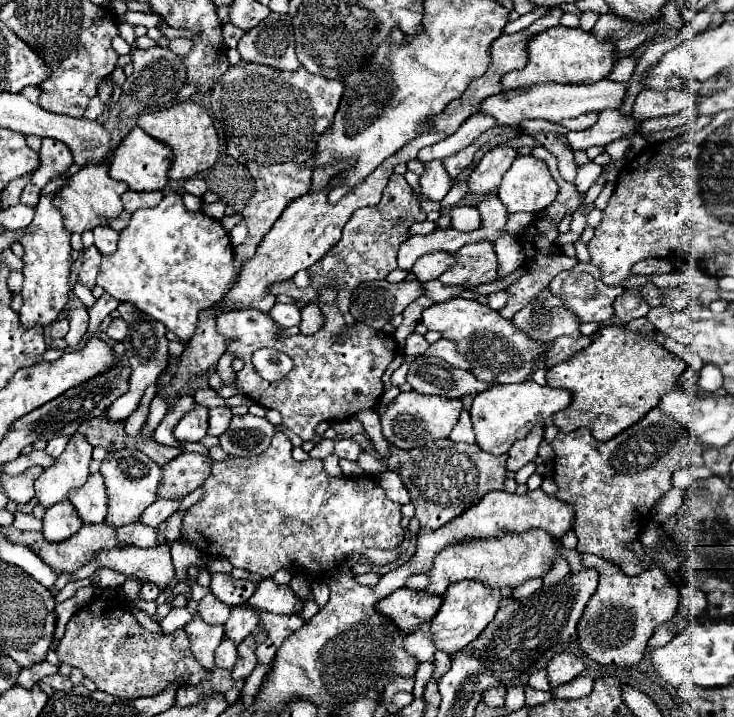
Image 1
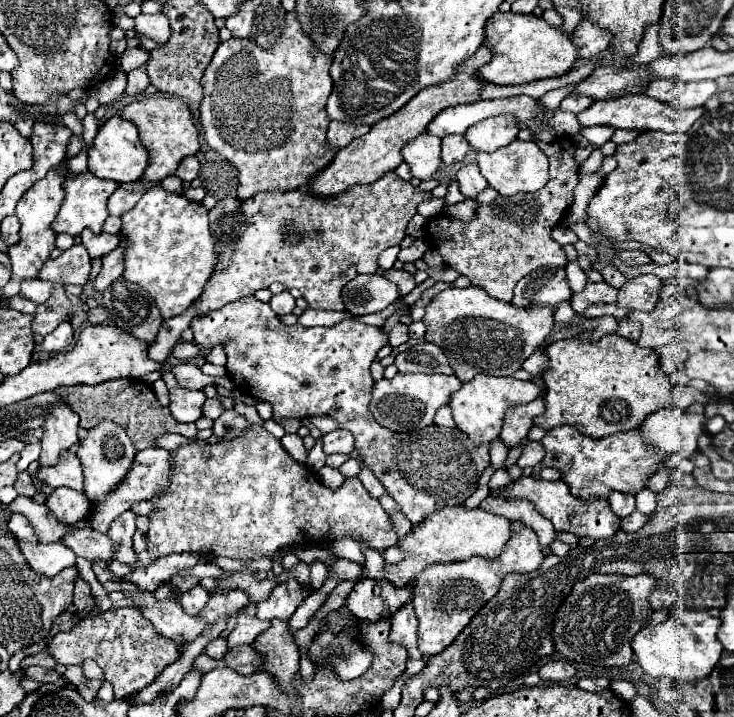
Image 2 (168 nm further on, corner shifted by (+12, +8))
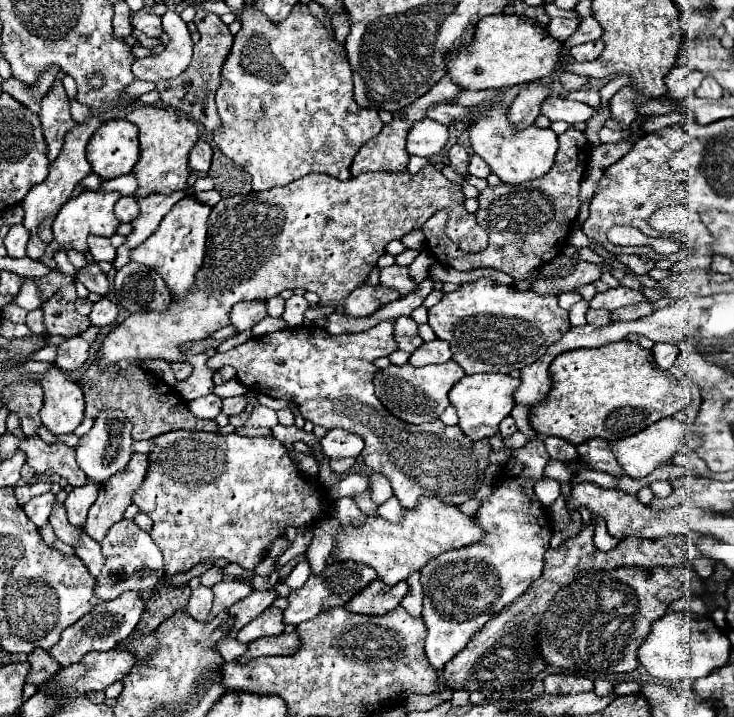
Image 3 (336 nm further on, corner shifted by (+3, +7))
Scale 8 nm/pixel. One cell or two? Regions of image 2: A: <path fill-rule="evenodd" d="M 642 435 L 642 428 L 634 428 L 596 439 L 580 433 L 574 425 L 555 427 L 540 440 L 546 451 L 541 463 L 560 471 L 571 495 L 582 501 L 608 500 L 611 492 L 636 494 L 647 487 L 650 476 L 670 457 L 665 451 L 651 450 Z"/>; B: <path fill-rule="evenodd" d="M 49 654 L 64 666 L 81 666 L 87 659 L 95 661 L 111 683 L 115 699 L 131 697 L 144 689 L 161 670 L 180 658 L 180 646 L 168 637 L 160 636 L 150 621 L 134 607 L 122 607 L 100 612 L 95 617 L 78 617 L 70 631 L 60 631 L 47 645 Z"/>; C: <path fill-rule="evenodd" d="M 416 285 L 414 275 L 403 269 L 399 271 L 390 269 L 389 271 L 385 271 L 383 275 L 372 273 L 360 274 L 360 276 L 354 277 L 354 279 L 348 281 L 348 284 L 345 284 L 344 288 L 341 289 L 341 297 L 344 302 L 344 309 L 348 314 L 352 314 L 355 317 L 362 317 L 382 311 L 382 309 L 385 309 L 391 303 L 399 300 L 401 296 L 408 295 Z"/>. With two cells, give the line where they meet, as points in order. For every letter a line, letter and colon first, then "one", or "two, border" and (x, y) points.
A: one
B: one
C: two, border (383, 276), (395, 284), (397, 291), (401, 295)

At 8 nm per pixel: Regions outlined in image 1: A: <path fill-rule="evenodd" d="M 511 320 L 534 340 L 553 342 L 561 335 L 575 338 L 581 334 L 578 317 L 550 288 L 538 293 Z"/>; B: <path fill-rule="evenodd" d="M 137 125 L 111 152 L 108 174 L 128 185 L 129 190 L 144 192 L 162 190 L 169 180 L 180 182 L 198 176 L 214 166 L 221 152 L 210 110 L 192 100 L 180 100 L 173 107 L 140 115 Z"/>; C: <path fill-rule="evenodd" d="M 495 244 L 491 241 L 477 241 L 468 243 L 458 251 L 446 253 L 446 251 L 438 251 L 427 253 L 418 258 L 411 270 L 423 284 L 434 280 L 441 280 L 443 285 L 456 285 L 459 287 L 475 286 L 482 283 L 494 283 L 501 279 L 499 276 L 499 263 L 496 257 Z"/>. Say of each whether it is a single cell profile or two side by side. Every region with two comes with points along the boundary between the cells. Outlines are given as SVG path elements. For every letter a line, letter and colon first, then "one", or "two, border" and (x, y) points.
A: one
B: two, border (137, 126), (171, 150), (171, 163), (167, 169), (168, 180)
C: two, border (453, 253), (454, 262), (439, 278)

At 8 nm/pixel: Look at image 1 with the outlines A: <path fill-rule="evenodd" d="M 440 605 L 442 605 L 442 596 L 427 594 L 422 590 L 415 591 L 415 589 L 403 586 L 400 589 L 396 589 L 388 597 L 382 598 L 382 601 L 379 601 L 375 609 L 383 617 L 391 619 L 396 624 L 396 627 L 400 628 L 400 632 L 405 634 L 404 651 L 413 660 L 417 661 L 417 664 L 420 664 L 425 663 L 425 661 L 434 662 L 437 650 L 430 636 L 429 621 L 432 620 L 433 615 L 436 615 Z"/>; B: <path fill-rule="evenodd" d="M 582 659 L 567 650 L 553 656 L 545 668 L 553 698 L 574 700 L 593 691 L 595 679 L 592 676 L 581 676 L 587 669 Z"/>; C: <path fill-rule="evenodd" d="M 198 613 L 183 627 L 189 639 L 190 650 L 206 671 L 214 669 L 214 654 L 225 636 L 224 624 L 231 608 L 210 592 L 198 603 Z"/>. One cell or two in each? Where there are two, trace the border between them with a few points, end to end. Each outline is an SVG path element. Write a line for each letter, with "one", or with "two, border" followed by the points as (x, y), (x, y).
A: two, border (428, 622), (421, 622), (405, 634)
B: two, border (580, 676), (575, 676), (567, 683), (559, 684), (552, 691)
C: two, border (196, 614), (206, 622), (223, 626)

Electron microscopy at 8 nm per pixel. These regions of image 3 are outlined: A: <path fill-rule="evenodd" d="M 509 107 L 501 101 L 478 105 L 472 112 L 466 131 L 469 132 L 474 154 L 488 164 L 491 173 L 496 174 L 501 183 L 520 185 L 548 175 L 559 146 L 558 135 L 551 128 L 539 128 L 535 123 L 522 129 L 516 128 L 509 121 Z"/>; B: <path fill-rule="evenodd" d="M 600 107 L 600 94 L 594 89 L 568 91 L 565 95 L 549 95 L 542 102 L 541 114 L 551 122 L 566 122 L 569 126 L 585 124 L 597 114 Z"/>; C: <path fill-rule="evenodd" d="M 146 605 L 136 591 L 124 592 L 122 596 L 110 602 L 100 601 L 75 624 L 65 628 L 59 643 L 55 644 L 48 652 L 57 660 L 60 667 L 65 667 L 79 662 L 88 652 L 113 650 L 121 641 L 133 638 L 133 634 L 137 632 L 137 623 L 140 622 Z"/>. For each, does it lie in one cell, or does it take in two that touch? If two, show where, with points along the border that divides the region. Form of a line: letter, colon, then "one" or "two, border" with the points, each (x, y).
A: one
B: two, border (565, 95), (568, 99), (580, 101), (597, 108)
C: one

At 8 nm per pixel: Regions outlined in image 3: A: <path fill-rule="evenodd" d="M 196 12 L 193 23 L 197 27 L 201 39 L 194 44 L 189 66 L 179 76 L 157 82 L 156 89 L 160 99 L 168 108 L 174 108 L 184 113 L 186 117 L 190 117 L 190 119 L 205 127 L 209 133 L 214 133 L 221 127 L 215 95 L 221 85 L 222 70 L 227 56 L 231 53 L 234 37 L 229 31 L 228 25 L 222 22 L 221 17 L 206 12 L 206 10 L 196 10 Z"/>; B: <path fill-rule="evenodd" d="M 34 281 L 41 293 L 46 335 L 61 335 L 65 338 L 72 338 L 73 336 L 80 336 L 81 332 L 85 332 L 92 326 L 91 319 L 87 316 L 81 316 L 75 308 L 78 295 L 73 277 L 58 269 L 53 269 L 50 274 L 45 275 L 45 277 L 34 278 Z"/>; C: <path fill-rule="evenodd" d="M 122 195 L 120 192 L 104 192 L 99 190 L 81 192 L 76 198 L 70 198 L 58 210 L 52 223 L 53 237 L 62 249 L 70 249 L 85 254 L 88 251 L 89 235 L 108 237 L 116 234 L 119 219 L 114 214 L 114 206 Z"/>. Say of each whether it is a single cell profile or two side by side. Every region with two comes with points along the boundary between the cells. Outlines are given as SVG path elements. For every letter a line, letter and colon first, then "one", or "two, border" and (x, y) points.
A: one
B: two, border (73, 284), (65, 285), (42, 303)
C: one

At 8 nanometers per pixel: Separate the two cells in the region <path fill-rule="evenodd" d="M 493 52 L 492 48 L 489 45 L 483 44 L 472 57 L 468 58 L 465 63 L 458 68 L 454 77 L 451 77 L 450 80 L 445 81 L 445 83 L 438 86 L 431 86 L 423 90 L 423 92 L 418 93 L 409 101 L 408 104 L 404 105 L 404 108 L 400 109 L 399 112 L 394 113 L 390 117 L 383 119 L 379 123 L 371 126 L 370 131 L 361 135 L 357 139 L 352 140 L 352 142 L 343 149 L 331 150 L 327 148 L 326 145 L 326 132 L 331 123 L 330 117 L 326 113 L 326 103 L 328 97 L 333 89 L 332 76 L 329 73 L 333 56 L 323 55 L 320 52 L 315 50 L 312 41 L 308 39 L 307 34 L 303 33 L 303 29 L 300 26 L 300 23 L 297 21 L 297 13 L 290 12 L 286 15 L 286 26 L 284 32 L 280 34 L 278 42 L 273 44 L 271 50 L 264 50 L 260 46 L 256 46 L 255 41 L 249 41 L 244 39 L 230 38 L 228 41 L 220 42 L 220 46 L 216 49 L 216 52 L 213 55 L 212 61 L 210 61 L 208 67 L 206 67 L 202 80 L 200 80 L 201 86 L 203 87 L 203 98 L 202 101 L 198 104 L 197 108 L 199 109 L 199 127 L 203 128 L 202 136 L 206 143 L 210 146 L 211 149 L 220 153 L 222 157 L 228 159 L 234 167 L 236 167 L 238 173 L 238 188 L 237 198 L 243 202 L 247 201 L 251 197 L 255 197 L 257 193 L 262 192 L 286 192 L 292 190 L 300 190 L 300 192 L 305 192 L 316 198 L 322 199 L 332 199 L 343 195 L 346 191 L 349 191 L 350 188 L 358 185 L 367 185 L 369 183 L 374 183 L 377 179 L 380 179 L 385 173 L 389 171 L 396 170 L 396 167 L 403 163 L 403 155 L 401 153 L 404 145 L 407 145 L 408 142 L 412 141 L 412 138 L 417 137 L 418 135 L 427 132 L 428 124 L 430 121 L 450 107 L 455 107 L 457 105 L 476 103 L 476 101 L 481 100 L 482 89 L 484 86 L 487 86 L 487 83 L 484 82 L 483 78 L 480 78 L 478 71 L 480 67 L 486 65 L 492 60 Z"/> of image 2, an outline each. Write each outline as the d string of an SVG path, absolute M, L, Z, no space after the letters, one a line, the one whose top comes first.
M290 12L286 15L286 26L284 32L280 34L278 42L273 44L271 50L264 50L260 46L256 46L255 41L244 39L230 38L228 41L220 42L220 46L216 49L212 61L206 67L202 80L200 80L203 87L203 98L198 104L199 109L199 127L203 128L202 136L211 149L220 153L222 157L228 159L238 173L238 188L237 198L243 202L251 197L255 197L257 193L262 192L286 192L292 190L299 190L307 186L307 182L311 177L314 177L318 171L324 169L332 158L337 153L337 150L331 150L326 145L326 132L331 123L330 117L326 113L326 103L328 97L333 89L332 76L329 73L333 56L323 55L315 50L312 41L308 39L307 34L303 33L300 23L297 21L297 13Z
M483 44L472 57L458 68L454 77L438 86L431 86L418 93L404 105L399 112L383 119L379 123L371 126L370 131L361 135L343 149L337 150L332 158L332 162L311 177L307 186L299 188L300 192L305 192L316 198L332 199L343 195L350 188L358 185L367 185L380 179L385 173L396 170L396 167L403 163L401 153L404 145L412 141L412 138L427 132L430 121L450 107L457 105L476 103L481 100L482 89L487 86L483 78L480 78L478 71L480 67L492 60L493 52L489 45Z

